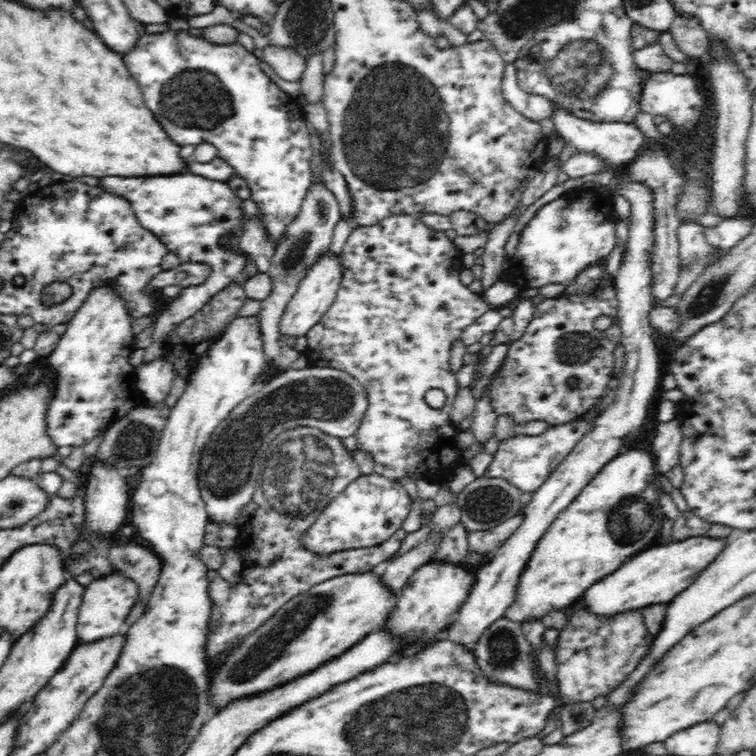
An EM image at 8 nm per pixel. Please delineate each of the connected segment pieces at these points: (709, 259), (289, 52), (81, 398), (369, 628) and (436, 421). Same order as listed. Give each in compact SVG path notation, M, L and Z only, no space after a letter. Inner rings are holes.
M683 222L676 230L679 252L683 255L678 282L674 294L683 294L693 282L718 258L719 248L712 247L704 235L706 227L691 222Z
M266 46L262 50L262 56L272 70L288 82L299 81L307 67L306 57L292 47Z
M110 286L94 287L67 322L56 348L48 355L47 373L55 386L54 399L50 402L46 427L53 444L82 447L90 443L106 425L122 420L132 407L148 407L146 400L136 388L135 367L128 363L130 352L136 349L135 335L132 333L132 315L126 311L126 301Z
M373 571L343 574L316 584L306 592L297 594L281 606L266 624L262 623L254 632L244 637L226 656L210 680L208 694L213 697L215 712L225 707L230 701L248 694L256 694L280 686L284 682L309 673L330 659L342 656L345 650L360 642L367 634L382 628L390 612L396 608L398 594L394 593L382 577Z
M406 213L388 215L373 225L354 228L340 254L343 276L335 301L322 315L322 318L319 318L319 321L305 334L307 347L304 355L307 358L308 366L343 370L353 378L358 379L361 386L365 389L368 403L370 404L368 404L368 410L366 410L364 419L361 420L355 434L358 441L357 450L372 456L374 461L373 472L380 476L398 481L404 476L412 476L414 474L418 479L441 481L445 477L451 476L454 470L463 464L463 460L459 457L462 450L458 447L458 436L462 430L450 420L453 403L459 391L458 380L450 369L450 350L452 350L454 340L461 338L462 331L478 317L481 317L488 309L492 308L490 304L482 299L481 294L473 293L468 289L468 285L458 282L459 272L464 268L463 254L464 252L454 244L453 240L446 236L444 231L434 230L426 226L418 217ZM430 389L444 391L446 403L443 408L431 408L426 404L425 394Z

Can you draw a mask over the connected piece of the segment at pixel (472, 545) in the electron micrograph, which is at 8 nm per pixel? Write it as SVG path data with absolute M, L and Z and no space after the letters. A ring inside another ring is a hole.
M524 515L514 516L507 519L504 523L494 526L490 530L476 530L476 532L468 532L467 541L469 549L478 554L492 553L497 549L510 535L518 530L522 524Z

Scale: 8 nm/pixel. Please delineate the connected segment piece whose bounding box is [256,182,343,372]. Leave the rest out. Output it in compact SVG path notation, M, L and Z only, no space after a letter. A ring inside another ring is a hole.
M322 183L310 185L298 216L292 223L286 226L286 234L280 242L276 242L274 256L271 258L270 268L267 273L272 281L272 292L268 298L261 301L257 317L260 321L260 332L266 358L270 364L279 372L285 371L302 353L292 348L290 340L280 333L280 316L284 314L290 298L294 296L302 278L306 276L307 270L329 250L333 237L333 230L339 218L343 216L340 212L335 194Z

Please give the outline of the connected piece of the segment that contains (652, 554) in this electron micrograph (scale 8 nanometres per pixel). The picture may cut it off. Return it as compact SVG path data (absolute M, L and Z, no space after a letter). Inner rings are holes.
M693 536L667 545L648 546L630 560L595 582L583 594L584 603L590 613L600 617L611 617L632 609L642 610L645 606L662 603L666 605L680 594L722 552L731 539Z

